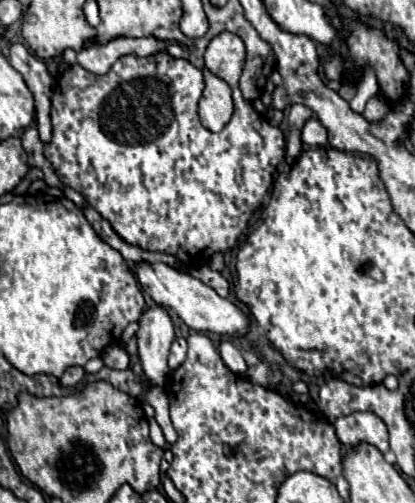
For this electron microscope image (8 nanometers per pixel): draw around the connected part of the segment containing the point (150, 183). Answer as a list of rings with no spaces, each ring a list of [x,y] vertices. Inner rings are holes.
[[[220,33],[212,39],[206,49],[204,55],[205,67],[214,75],[218,75],[220,79],[224,79],[230,87],[232,87],[232,97],[234,97],[234,115],[230,119],[230,123],[226,125],[226,129],[222,133],[212,133],[206,127],[202,127],[200,119],[198,119],[198,99],[202,95],[204,89],[204,79],[202,79],[202,71],[196,69],[194,65],[190,65],[184,59],[172,59],[172,55],[152,55],[152,57],[136,57],[136,55],[124,55],[120,57],[112,69],[106,75],[94,75],[90,71],[86,71],[80,65],[72,65],[72,69],[68,73],[64,73],[58,83],[56,83],[56,91],[52,95],[52,109],[50,109],[50,119],[52,119],[52,139],[48,143],[44,143],[44,157],[52,163],[52,169],[56,171],[58,179],[62,181],[62,185],[72,187],[74,191],[82,193],[88,201],[90,207],[94,207],[104,219],[110,221],[112,229],[130,245],[136,245],[140,249],[148,249],[148,251],[160,251],[160,253],[168,253],[174,255],[176,259],[180,259],[184,265],[190,267],[190,263],[200,265],[202,259],[210,259],[214,253],[224,253],[228,249],[232,249],[238,243],[238,237],[248,229],[248,221],[254,215],[254,211],[262,205],[264,195],[268,193],[268,189],[274,183],[274,173],[278,163],[282,163],[284,153],[286,153],[286,139],[280,127],[270,125],[254,107],[250,101],[244,101],[240,89],[238,89],[238,79],[244,67],[244,57],[246,57],[246,49],[240,37],[236,37],[234,33]]]

